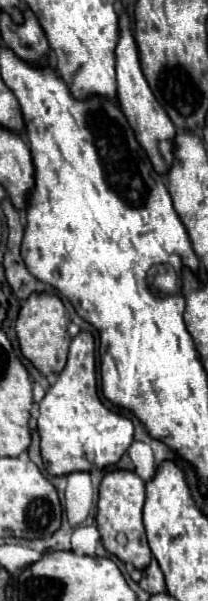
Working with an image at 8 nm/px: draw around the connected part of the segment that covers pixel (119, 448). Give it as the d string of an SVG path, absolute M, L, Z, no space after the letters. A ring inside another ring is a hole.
M79 332L69 346L69 358L65 370L57 376L57 382L49 388L45 398L39 402L39 418L37 432L41 438L41 456L45 468L51 476L67 476L73 472L91 472L93 468L107 468L119 462L119 458L127 452L133 442L133 424L129 418L111 412L103 406L97 396L97 380L95 380L95 342L89 332Z

